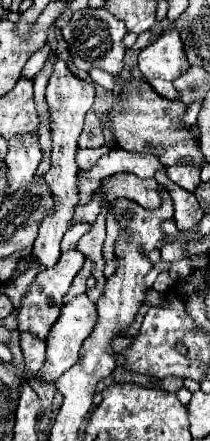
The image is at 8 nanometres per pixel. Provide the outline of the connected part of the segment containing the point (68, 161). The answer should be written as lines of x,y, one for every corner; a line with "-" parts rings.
58,60
54,64
54,72
52,72
46,87
46,102
48,102
50,112
54,116
52,118
54,120
54,132
52,132
54,146
52,146
52,166
46,172
44,180
48,182
48,186
54,194
54,210
40,224
40,232
38,232
38,238
34,242
32,252
38,256
38,262
44,268
52,268
60,258
60,242
62,242
62,236
66,234
66,230
72,226
74,208
78,204
78,170
80,170
76,164
78,134
82,132
84,114
87,114
88,110
92,108
94,86
90,82
74,76
68,70
68,64
64,60

